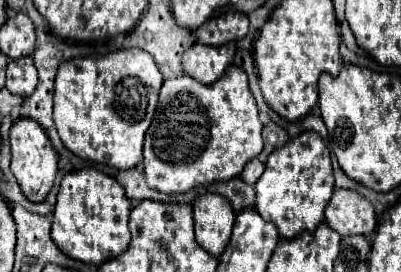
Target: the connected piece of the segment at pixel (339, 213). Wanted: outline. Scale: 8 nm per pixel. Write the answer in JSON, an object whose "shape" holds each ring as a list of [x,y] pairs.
{"shape":[[[336,189],[328,207],[326,223],[340,237],[364,235],[370,237],[376,229],[376,213],[366,197],[350,189]]]}

